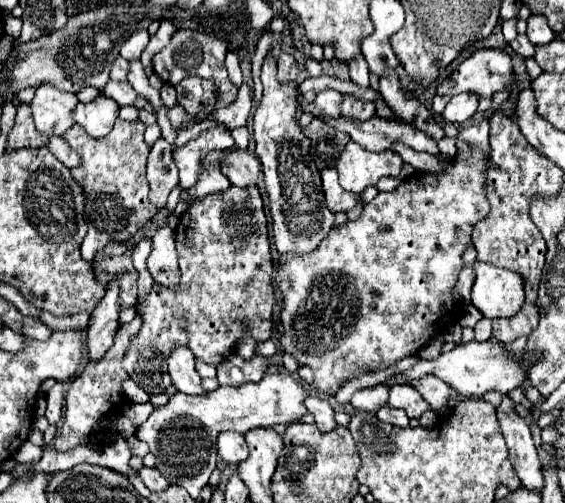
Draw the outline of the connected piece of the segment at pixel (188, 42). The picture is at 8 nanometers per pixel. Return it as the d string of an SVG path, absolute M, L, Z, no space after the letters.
M178 30L178 32L174 32L170 44L154 56L154 72L164 82L168 82L172 86L176 86L186 76L214 78L220 86L220 98L218 98L216 108L224 108L224 106L230 106L234 102L236 92L238 92L238 88L228 80L228 74L226 74L226 66L224 66L226 52L228 52L228 44L212 34L194 32L194 30Z

